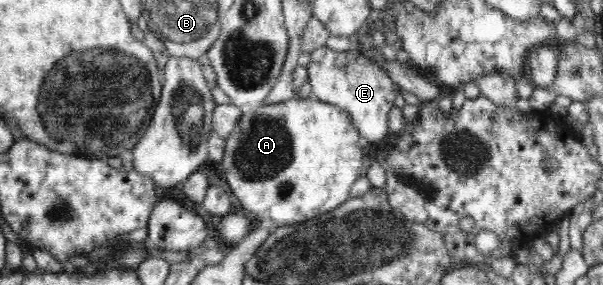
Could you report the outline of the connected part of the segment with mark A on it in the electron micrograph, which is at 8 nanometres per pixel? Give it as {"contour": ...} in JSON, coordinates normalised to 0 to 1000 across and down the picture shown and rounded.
{"contour":[[[489,337],[481,344],[481,351],[474,351],[474,358],[464,358],[464,365],[431,361],[431,372],[425,379],[425,386],[413,386],[411,393],[401,396],[391,439],[388,463],[373,491],[371,540],[365,572],[368,575],[371,618],[375,618],[376,642],[388,688],[398,702],[398,709],[391,709],[391,716],[395,716],[395,730],[401,730],[405,744],[418,744],[428,772],[438,772],[438,786],[448,786],[453,796],[461,786],[463,796],[468,789],[486,789],[527,758],[529,751],[537,751],[564,723],[580,695],[584,649],[597,625],[597,611],[600,611],[604,540],[595,505],[595,460],[587,446],[582,407],[572,386],[562,379],[562,372],[554,372],[532,351],[517,351],[516,340],[496,344]]]}

